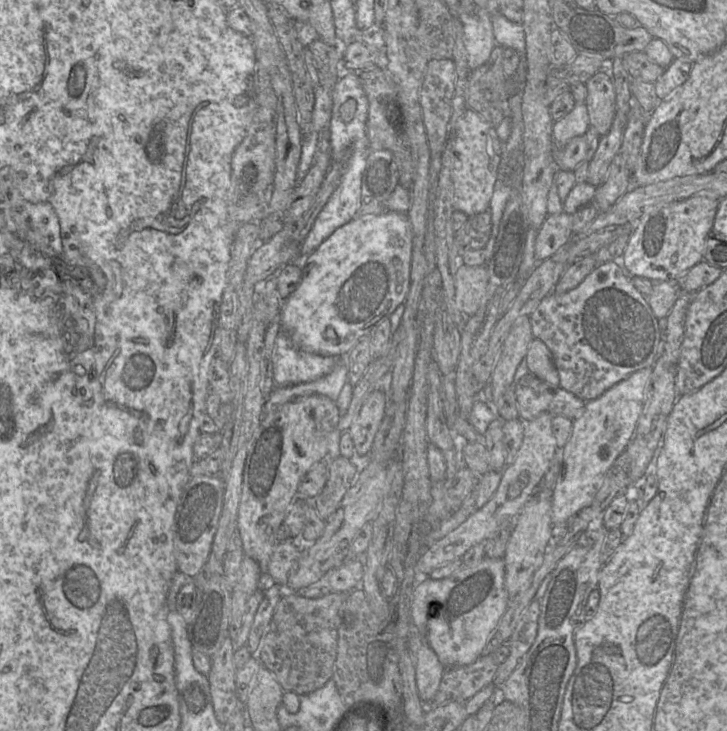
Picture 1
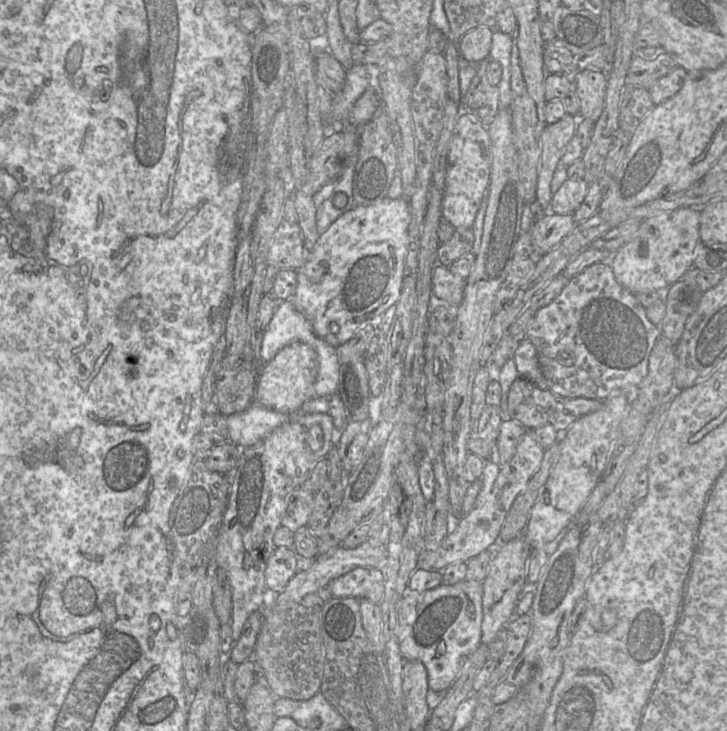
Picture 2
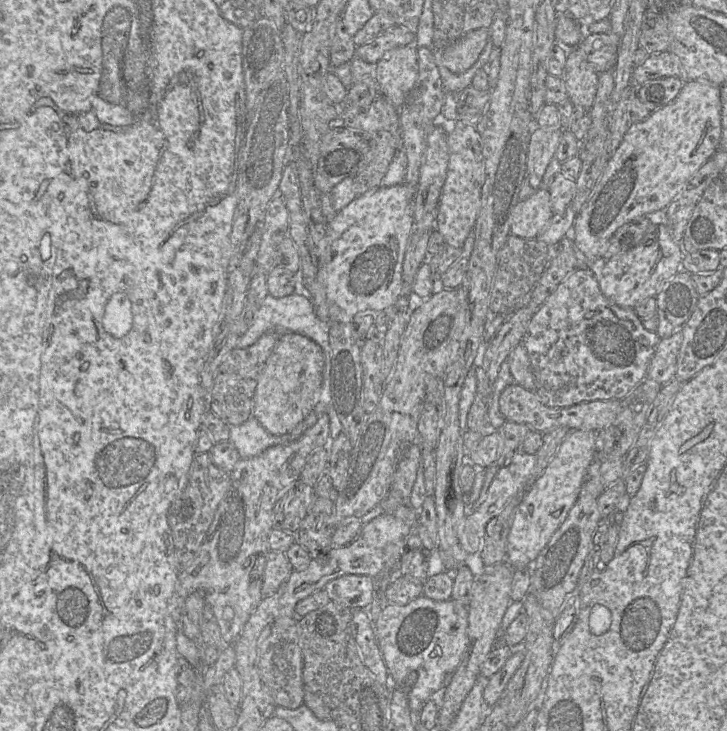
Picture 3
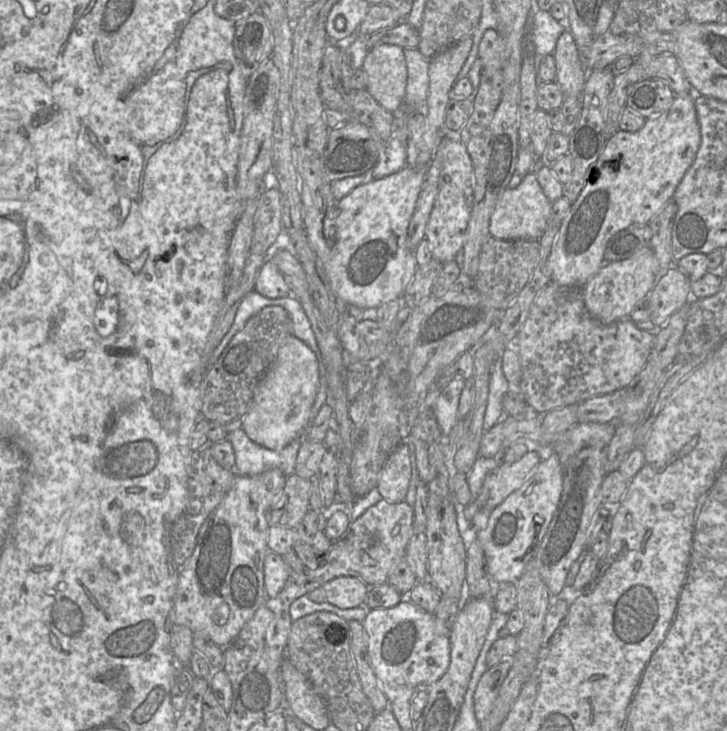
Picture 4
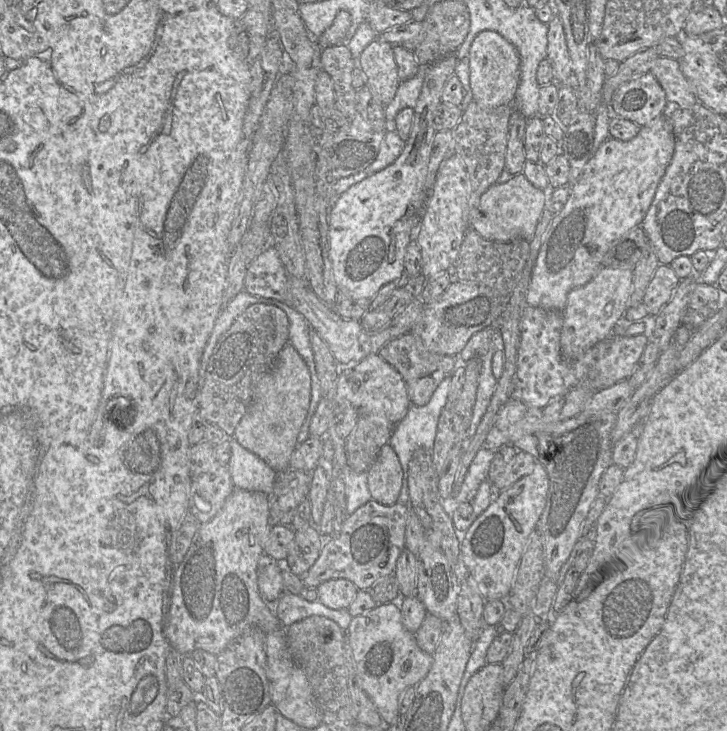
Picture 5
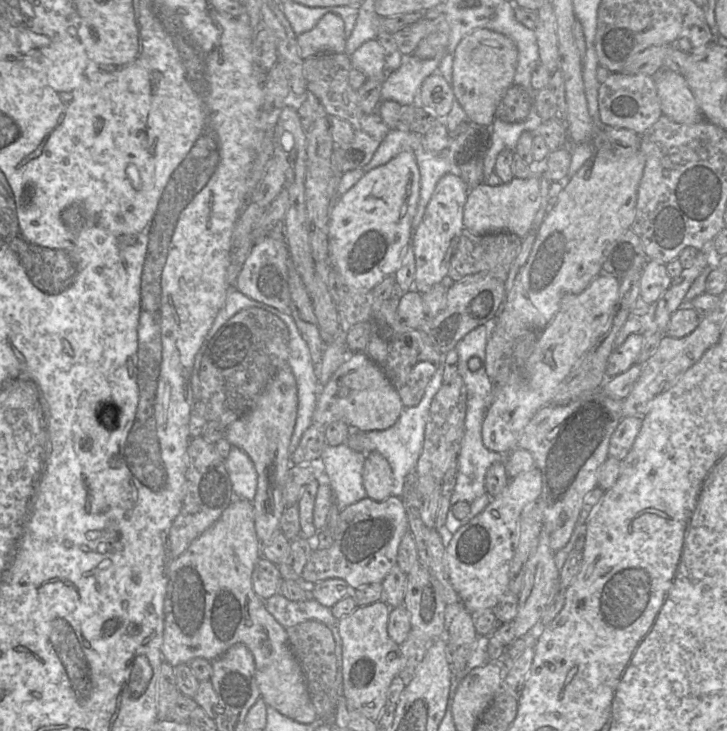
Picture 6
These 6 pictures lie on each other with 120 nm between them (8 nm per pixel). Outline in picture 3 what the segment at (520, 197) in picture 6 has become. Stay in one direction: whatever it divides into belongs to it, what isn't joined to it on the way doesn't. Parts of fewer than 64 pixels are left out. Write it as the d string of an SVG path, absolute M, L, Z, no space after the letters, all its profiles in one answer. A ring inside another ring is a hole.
M540 187L528 199L519 201L513 209L511 235L536 238L553 214L550 194L547 189Z

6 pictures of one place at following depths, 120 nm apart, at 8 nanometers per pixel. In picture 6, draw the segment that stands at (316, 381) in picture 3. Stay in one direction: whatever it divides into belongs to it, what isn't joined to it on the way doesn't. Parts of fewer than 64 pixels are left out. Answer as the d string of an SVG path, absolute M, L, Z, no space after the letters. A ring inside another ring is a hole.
M286 363L276 372L251 409L232 422L225 430L225 439L232 447L245 452L257 472L257 489L252 501L255 531L264 543L279 529L285 510L283 490L291 463L288 448L295 428L298 411L297 384L290 366Z

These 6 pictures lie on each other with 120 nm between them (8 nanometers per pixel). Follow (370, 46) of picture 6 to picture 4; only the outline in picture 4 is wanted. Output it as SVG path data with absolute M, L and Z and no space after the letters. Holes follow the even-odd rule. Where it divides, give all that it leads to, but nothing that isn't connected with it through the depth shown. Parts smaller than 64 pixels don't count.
M375 45L360 70L366 77L366 90L385 110L392 113L402 107L408 80L404 48Z

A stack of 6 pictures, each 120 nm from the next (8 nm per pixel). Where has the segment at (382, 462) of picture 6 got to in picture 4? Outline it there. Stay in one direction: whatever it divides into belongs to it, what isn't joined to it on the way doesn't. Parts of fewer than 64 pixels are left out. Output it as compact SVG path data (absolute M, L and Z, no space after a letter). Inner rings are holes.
M402 443L387 458L376 485L383 500L390 503L405 500L412 477L410 453L410 445Z

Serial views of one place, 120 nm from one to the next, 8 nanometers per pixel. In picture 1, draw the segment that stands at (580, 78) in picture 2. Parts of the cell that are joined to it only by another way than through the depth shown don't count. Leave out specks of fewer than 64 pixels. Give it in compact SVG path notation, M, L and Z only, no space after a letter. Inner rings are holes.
M600 70L585 85L587 96L584 103L588 110L589 124L596 129L599 136L603 136L610 130L616 113L616 94L613 82L605 71Z

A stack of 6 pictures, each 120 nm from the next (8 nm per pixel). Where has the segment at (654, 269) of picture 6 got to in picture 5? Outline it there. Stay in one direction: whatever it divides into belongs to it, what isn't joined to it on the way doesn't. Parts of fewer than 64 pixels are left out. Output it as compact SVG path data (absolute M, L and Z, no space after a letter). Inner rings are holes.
M659 265L643 297L650 315L656 316L673 296L680 279L670 265Z

